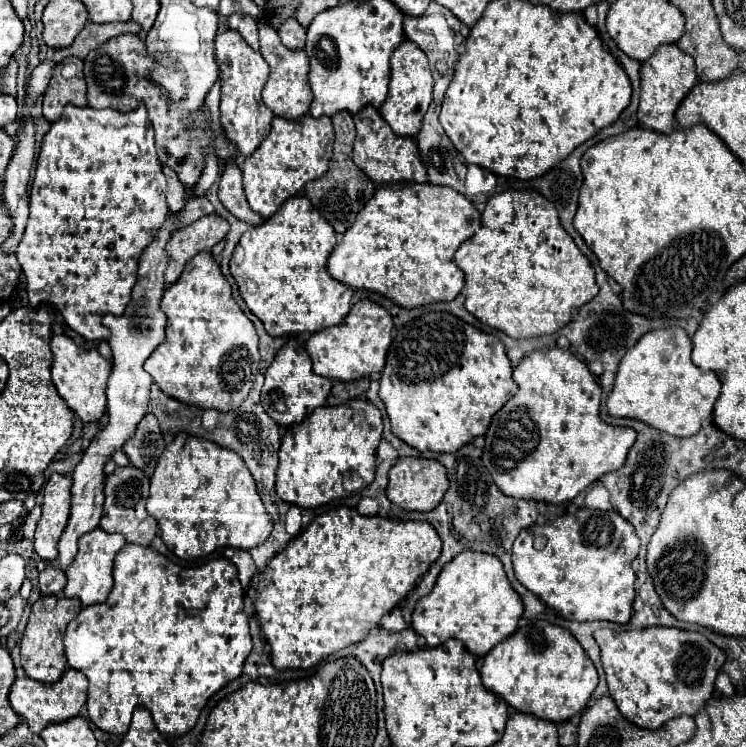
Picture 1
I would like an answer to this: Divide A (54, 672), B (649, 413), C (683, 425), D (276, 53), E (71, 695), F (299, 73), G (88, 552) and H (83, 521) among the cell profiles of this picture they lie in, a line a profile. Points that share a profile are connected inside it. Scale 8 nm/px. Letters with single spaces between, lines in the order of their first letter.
A
B C
D F
E
G
H

